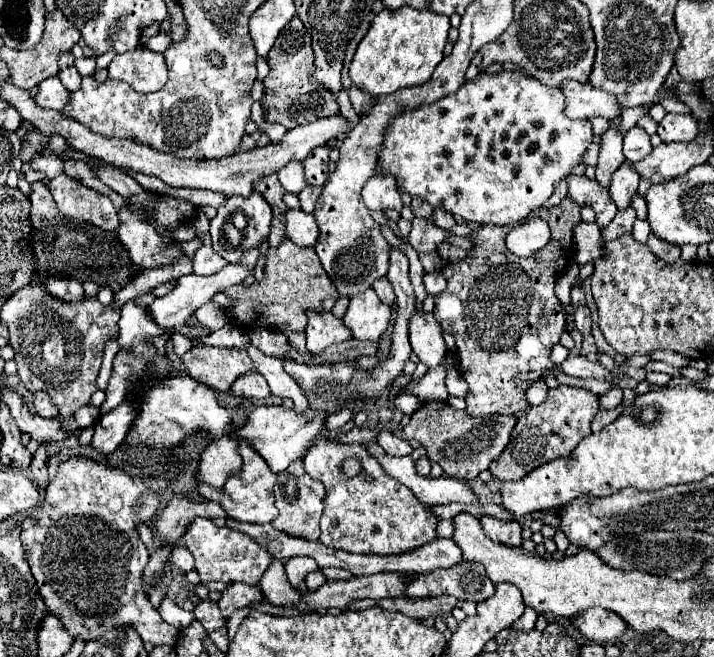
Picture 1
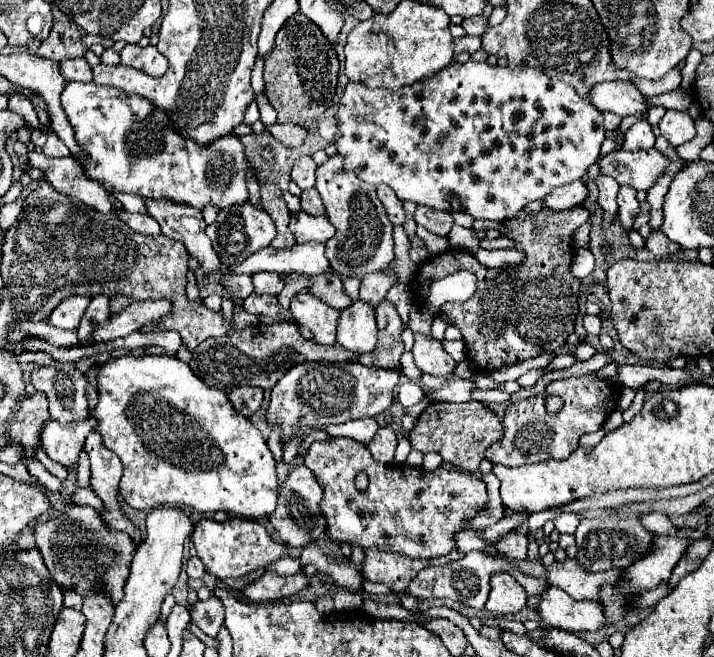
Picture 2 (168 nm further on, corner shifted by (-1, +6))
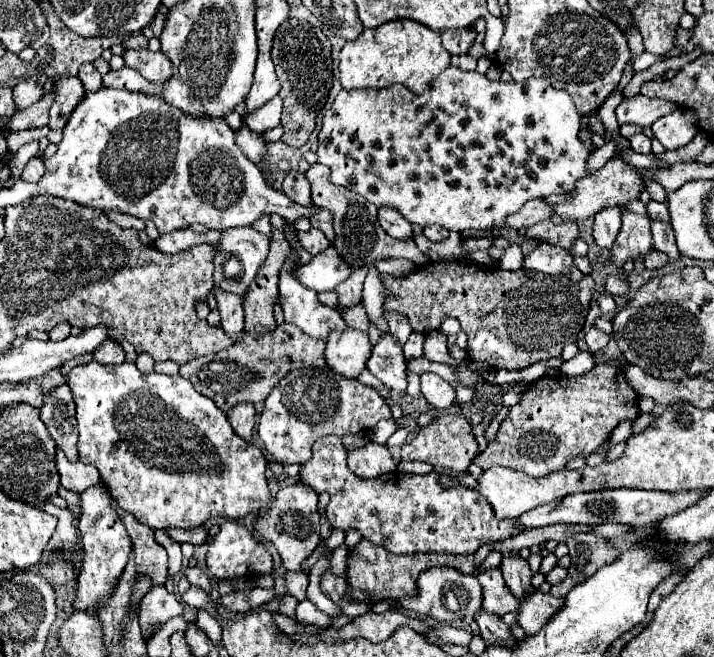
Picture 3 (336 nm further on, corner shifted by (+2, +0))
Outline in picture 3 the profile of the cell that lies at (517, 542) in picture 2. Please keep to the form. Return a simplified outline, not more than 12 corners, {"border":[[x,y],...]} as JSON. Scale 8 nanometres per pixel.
{"border":[[518,554],[504,556],[500,570],[520,600],[530,588],[532,570]]}

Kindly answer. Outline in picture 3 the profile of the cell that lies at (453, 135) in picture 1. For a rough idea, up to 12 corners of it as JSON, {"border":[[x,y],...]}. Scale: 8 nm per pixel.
{"border":[[544,78],[340,90],[330,180],[492,230],[596,144]]}

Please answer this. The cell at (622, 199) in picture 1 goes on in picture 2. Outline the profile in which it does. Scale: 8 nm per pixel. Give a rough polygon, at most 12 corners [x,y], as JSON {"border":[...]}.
{"border":[[631,188],[619,190],[619,222],[631,230],[639,202]]}

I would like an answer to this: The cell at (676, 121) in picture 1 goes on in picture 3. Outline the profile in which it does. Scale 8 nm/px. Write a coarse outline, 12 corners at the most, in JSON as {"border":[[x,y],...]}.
{"border":[[686,108],[652,124],[666,150],[696,136],[696,114]]}

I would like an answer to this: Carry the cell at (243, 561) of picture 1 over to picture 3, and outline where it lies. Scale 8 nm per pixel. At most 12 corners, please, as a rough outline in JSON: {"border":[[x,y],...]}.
{"border":[[228,520],[208,542],[218,580],[270,574],[268,548]]}

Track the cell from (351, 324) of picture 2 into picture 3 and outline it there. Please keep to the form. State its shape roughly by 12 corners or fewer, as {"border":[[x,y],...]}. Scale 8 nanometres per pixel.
{"border":[[368,332],[328,336],[324,350],[336,374],[356,378],[372,354]]}

